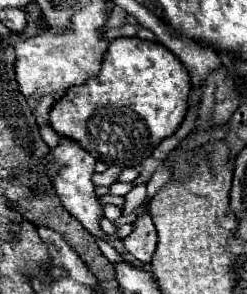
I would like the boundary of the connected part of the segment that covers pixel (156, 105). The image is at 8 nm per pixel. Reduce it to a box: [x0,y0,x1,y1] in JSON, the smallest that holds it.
[49,37,189,167]

